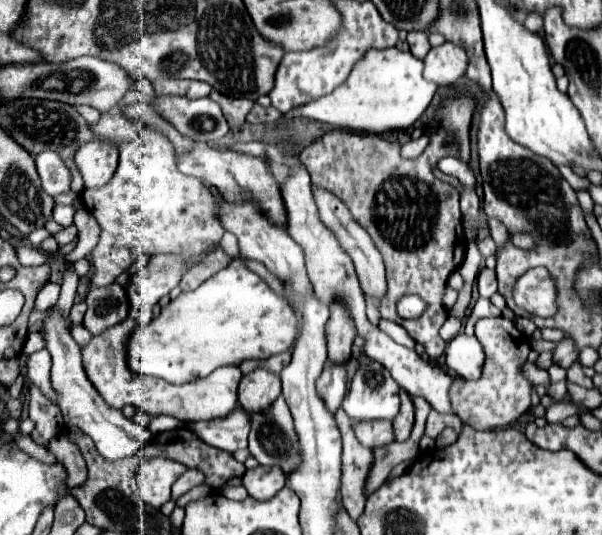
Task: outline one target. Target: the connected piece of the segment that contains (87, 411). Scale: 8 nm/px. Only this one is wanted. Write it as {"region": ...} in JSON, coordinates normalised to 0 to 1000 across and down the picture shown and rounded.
{"region":[[[86,572],[76,579],[76,598],[70,606],[66,624],[76,639],[76,654],[86,662],[86,721],[100,736],[100,766],[103,766],[106,789],[110,796],[126,796],[140,811],[146,811],[156,822],[166,852],[173,852],[176,860],[189,864],[189,860],[219,856],[236,837],[252,830],[252,811],[233,793],[226,793],[223,785],[206,781],[199,766],[179,759],[169,748],[166,733],[143,707],[143,692],[136,688],[136,658],[130,639],[120,632],[116,613],[120,613],[116,594],[110,594],[96,579],[96,572]]]}

